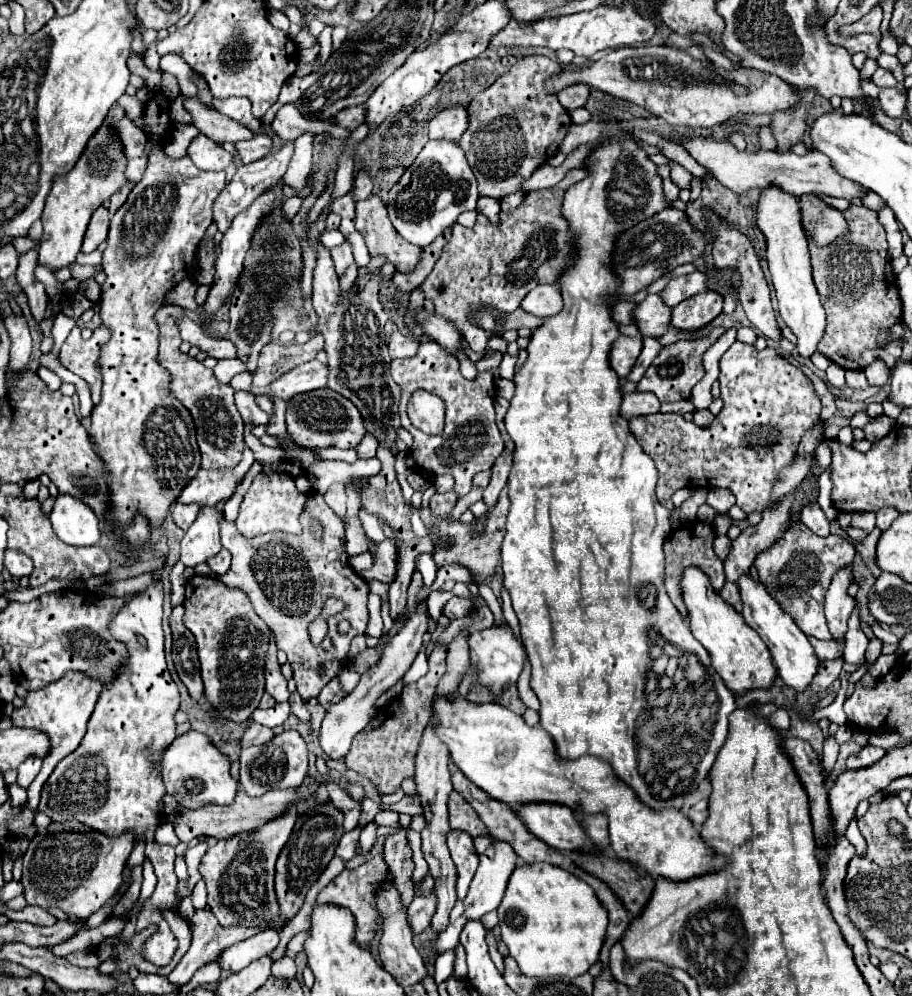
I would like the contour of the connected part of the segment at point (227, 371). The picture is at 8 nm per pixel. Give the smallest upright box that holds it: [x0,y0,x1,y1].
[213,359,245,383]

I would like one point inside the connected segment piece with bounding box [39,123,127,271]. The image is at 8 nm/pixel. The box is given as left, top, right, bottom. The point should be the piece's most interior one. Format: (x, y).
(74, 196)

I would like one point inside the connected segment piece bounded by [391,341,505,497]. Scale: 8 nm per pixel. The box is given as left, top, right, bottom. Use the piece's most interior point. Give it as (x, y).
(470, 442)

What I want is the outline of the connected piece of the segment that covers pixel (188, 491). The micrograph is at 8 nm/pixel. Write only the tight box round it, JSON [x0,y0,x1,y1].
[179,446,255,507]

